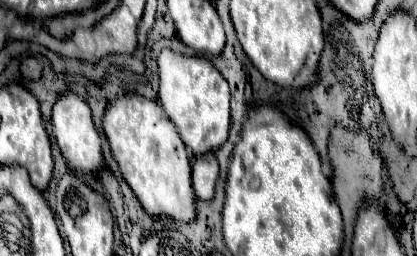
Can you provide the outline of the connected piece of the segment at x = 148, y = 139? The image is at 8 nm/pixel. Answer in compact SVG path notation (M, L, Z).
M135 93L113 99L103 115L103 131L123 179L149 215L167 215L177 221L191 221L195 217L195 195L191 189L191 163L187 149L157 101Z

